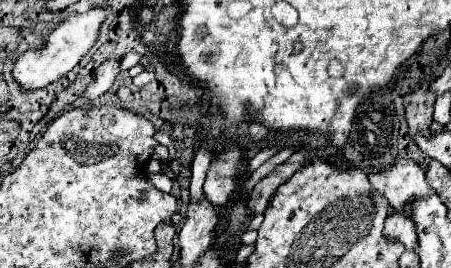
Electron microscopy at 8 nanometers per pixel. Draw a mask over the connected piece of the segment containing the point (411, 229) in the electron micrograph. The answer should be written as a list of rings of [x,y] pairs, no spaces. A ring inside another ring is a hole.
[[[389,214],[387,216],[383,236],[387,240],[397,240],[405,246],[405,250],[415,252],[415,242],[417,242],[415,226],[411,226],[411,222],[407,222],[407,218],[403,218],[403,214]]]

